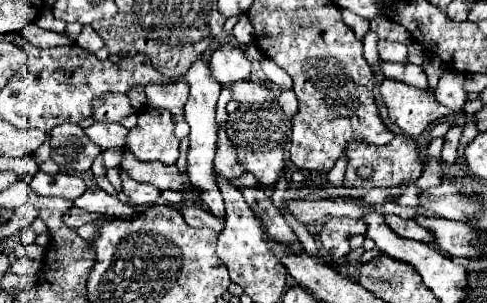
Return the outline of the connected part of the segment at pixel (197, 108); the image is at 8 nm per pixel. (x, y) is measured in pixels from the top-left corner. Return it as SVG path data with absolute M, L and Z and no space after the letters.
M203 59L195 61L195 65L187 71L185 79L191 87L189 99L185 103L185 121L191 127L191 131L189 131L189 151L187 151L187 163L189 163L187 165L187 175L189 175L189 181L193 185L193 189L197 191L199 199L209 207L209 211L213 215L225 215L223 195L217 187L217 179L215 179L215 171L213 171L213 157L215 157L215 149L217 149L215 103L219 99L221 85L211 77L211 73L207 71L207 63Z

